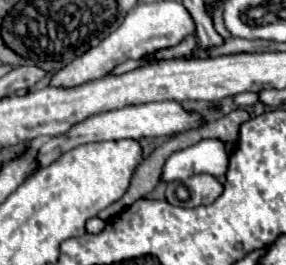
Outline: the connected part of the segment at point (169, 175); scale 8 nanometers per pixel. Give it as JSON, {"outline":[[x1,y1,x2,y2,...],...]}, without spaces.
{"outline":[[204,139,192,147,176,151,164,163,160,181,184,181,196,173,208,173,212,177,224,177,228,169,228,153,222,141]]}

